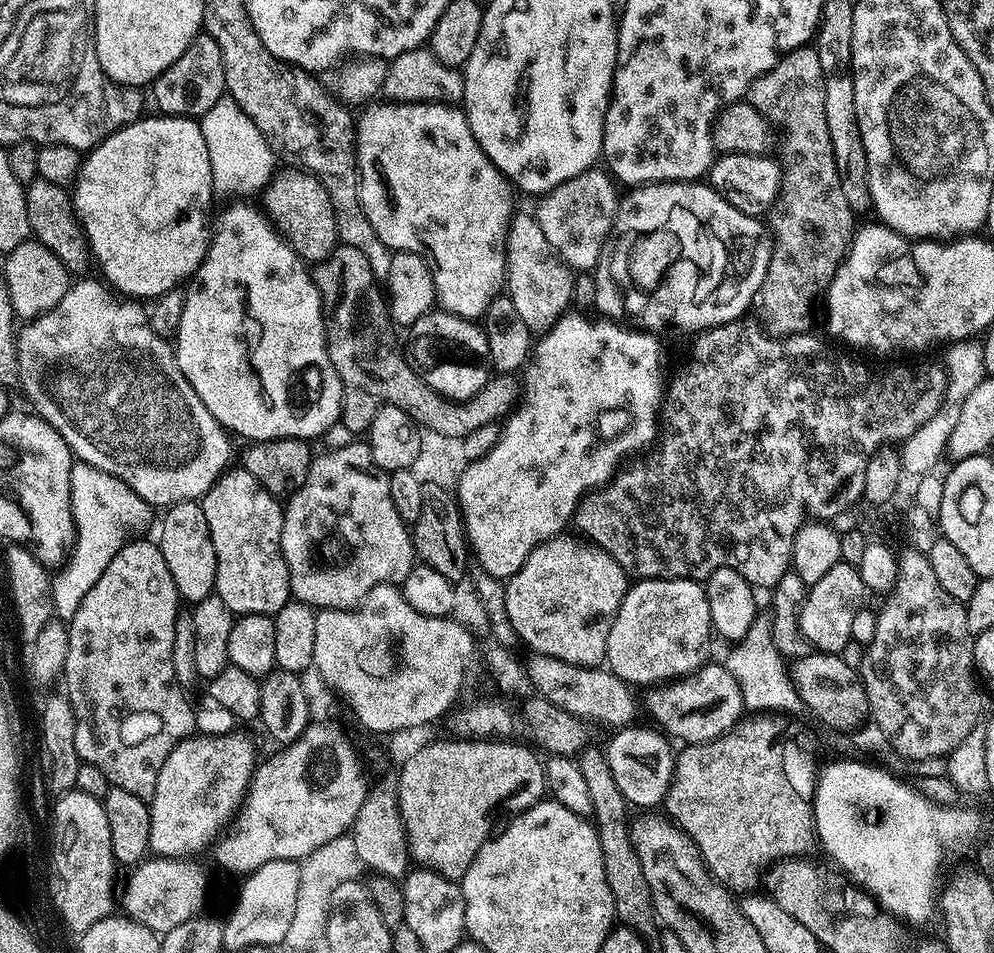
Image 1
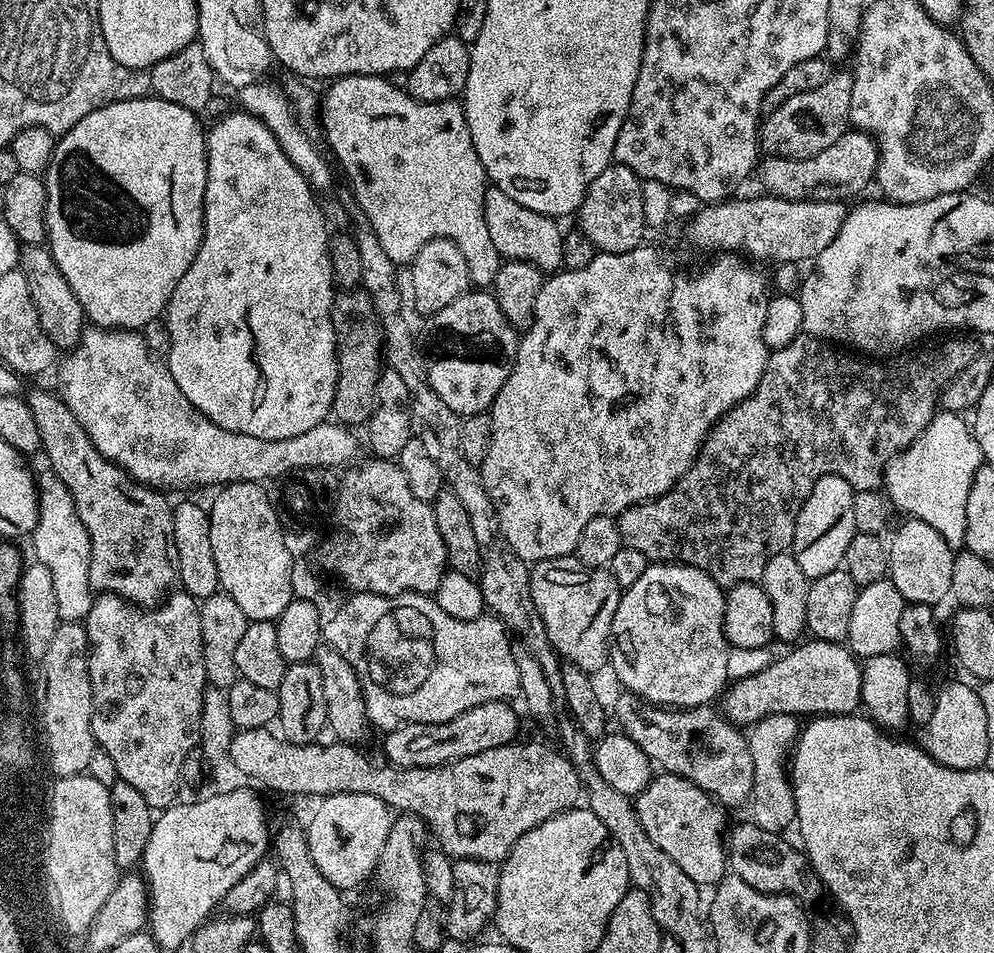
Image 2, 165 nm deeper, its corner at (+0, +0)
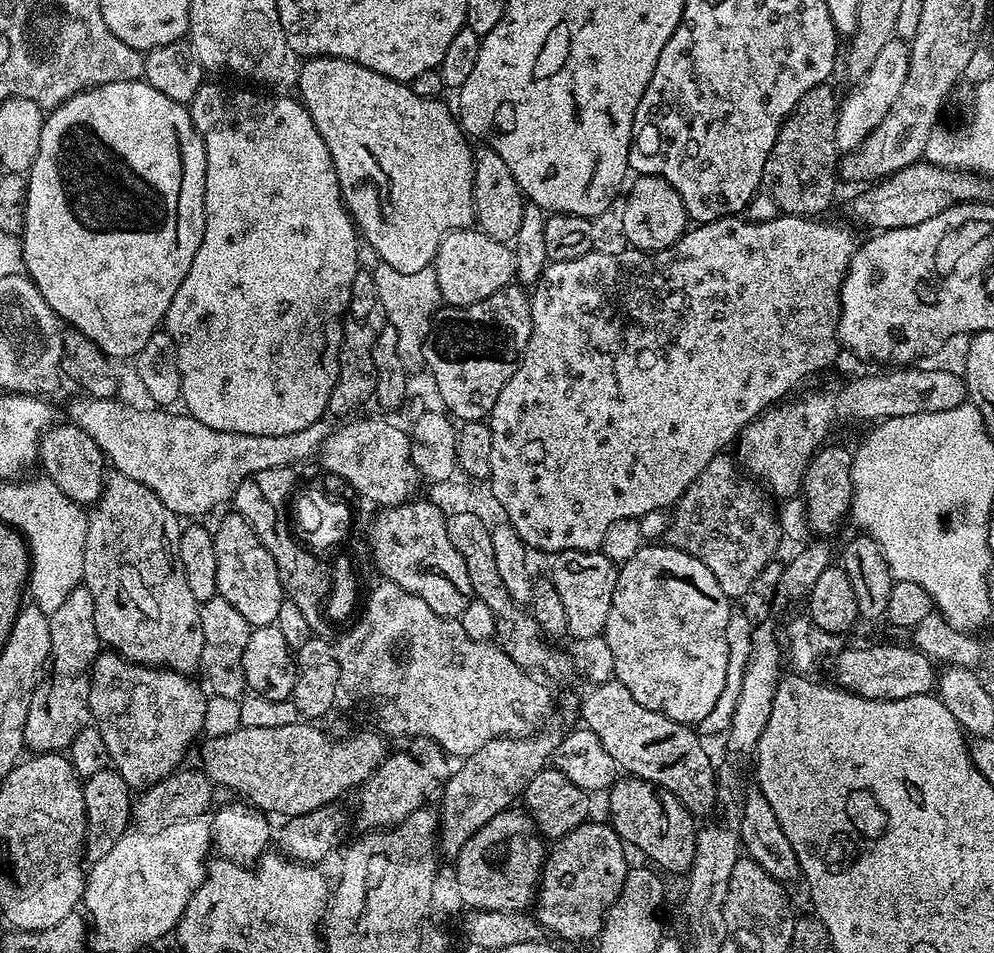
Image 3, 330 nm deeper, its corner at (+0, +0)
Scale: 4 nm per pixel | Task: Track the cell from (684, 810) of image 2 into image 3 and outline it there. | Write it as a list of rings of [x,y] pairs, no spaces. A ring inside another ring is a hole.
[[[625,775],[607,789],[608,812],[612,829],[620,835],[625,845],[637,848],[649,856],[657,869],[668,872],[687,873],[694,862],[698,820],[685,808],[681,800],[664,788]]]

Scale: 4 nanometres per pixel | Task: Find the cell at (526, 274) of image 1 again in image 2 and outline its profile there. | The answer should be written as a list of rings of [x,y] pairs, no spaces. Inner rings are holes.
[[[495,186],[485,187],[484,217],[486,230],[490,230],[490,239],[494,241],[494,250],[498,250],[504,260],[524,260],[545,274],[555,273],[563,265],[564,232],[553,217],[526,210],[522,202],[514,202],[510,194],[502,194],[502,190]]]

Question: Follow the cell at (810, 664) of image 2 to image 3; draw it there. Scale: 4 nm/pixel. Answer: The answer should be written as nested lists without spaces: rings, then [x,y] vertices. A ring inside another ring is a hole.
[[[876,644],[873,648],[845,649],[835,657],[835,683],[847,692],[871,700],[901,700],[929,695],[937,687],[938,668],[929,656],[907,644]]]

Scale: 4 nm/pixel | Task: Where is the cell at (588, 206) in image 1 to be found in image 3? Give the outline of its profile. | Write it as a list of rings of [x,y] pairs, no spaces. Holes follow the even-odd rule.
[[[637,175],[627,189],[628,201],[624,204],[624,213],[620,216],[620,224],[624,227],[624,236],[637,252],[661,252],[674,246],[688,231],[690,221],[688,211],[678,198],[678,190],[670,186],[670,182],[661,176]],[[636,179],[636,181],[634,181]]]

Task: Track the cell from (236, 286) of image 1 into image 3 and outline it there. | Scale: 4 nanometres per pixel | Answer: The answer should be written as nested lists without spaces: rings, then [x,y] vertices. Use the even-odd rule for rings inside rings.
[[[206,82],[198,90],[190,105],[192,125],[204,140],[206,154],[206,186],[204,187],[204,233],[202,246],[190,262],[190,271],[182,278],[174,302],[166,317],[166,331],[177,347],[178,366],[181,368],[181,397],[187,415],[214,430],[238,434],[294,434],[306,430],[328,411],[330,394],[340,373],[340,343],[344,340],[344,319],[350,302],[354,278],[361,271],[360,248],[356,245],[358,229],[347,204],[340,196],[338,174],[322,142],[322,134],[314,126],[308,111],[299,99],[288,96],[263,96],[244,88],[227,88],[224,84]]]

